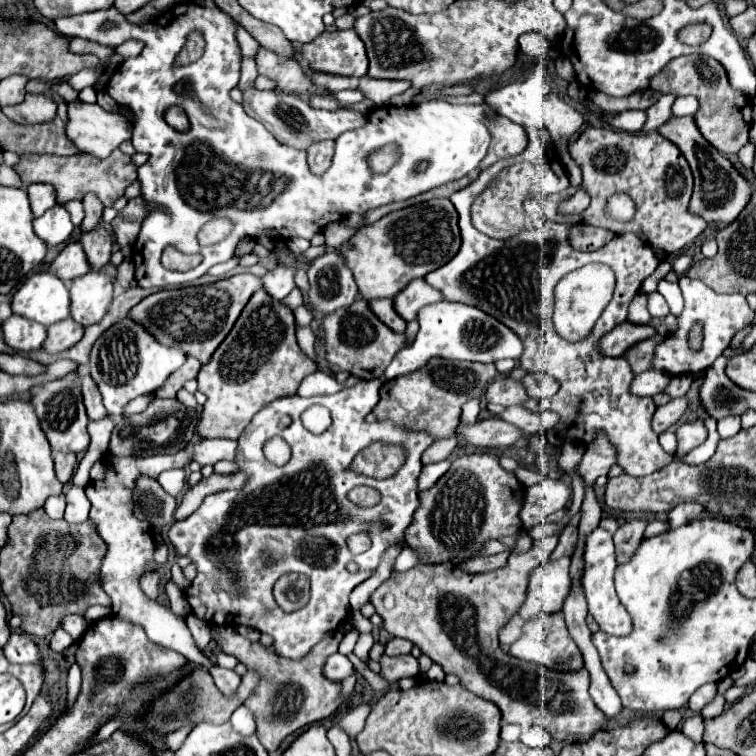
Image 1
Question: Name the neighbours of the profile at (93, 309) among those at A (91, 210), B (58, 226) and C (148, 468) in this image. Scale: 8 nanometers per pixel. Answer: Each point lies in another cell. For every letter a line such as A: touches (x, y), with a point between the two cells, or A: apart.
A: apart
B: apart
C: apart

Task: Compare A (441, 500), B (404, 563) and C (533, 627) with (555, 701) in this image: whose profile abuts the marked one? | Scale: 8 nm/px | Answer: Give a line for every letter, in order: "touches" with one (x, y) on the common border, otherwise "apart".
A: touches (434, 562)
B: touches (406, 569)
C: touches (544, 665)

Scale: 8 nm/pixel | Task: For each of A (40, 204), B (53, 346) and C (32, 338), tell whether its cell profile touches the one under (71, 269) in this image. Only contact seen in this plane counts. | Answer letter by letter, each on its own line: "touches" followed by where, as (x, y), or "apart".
A: apart
B: apart
C: apart

